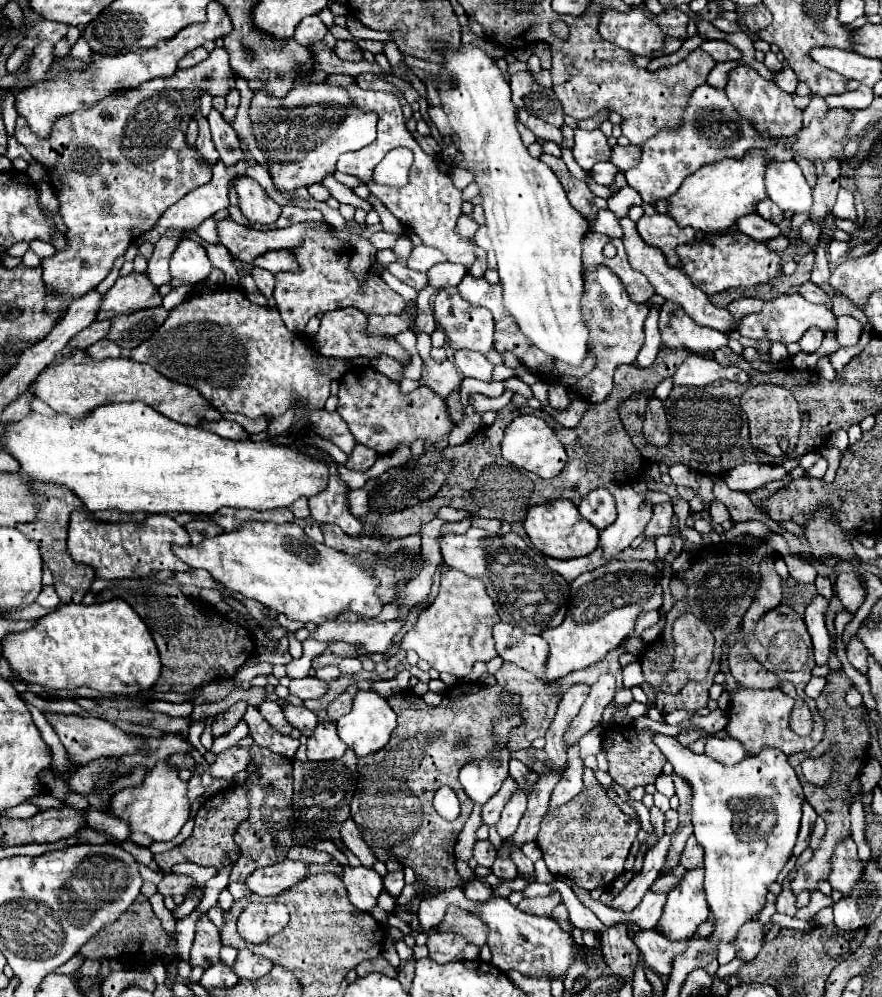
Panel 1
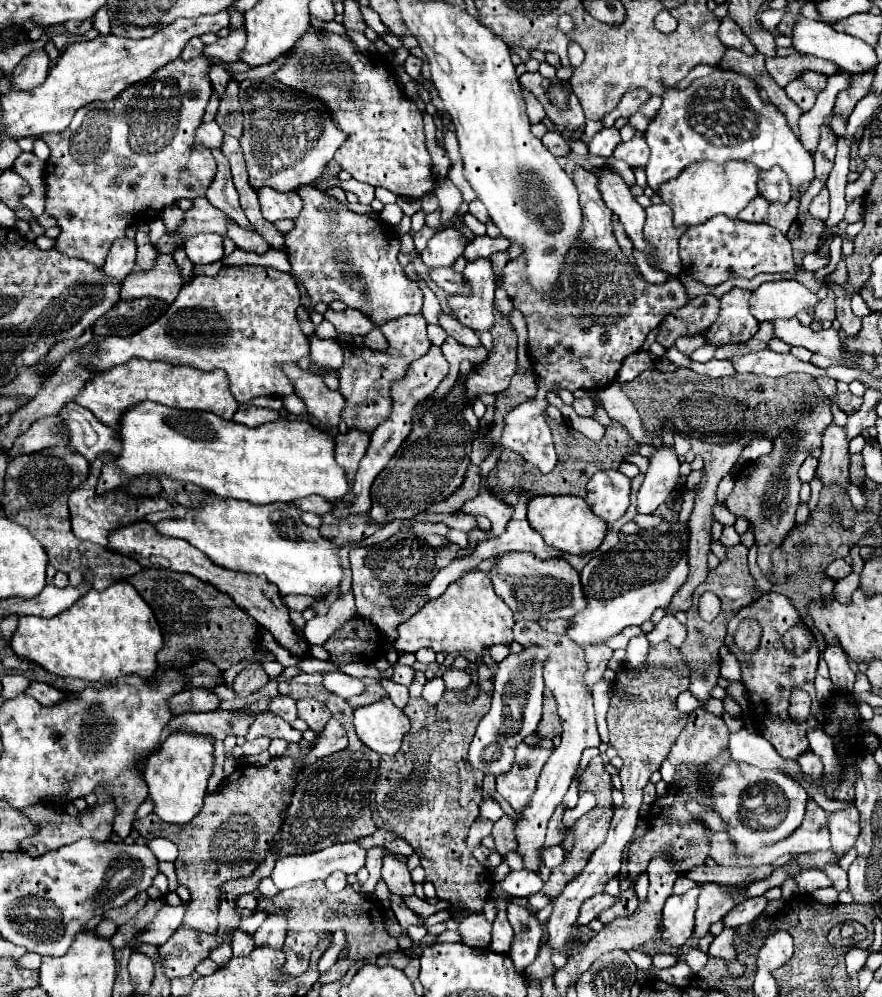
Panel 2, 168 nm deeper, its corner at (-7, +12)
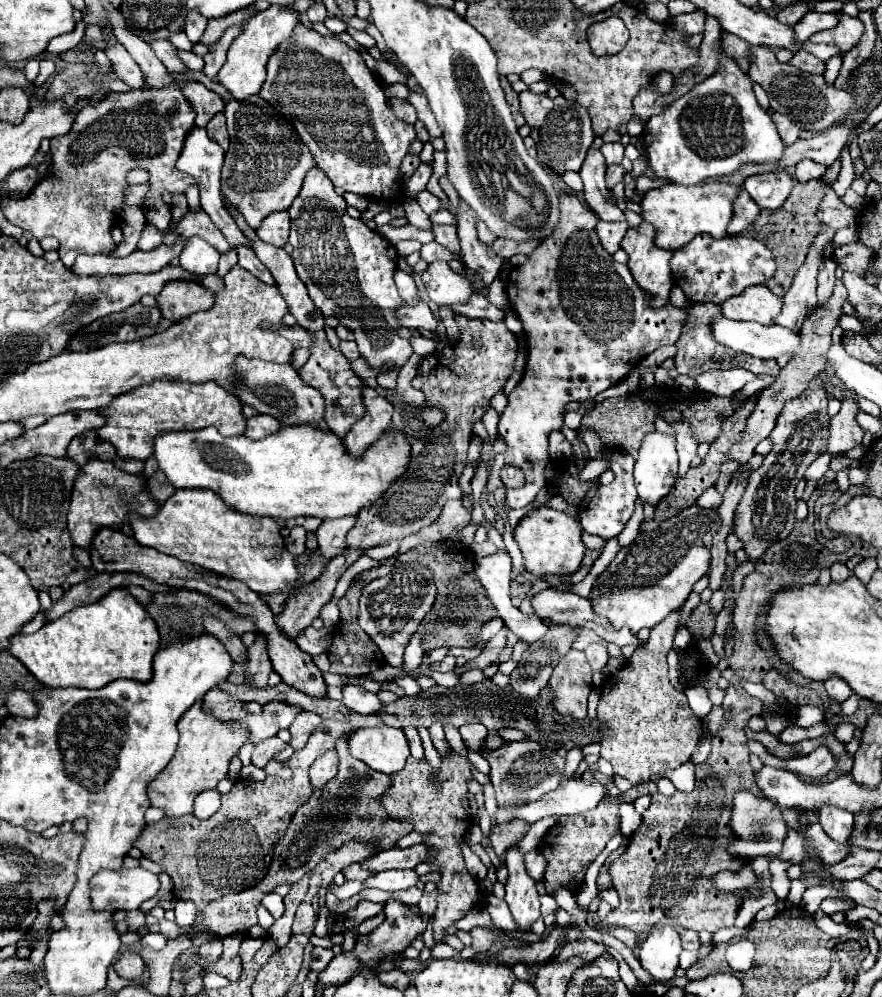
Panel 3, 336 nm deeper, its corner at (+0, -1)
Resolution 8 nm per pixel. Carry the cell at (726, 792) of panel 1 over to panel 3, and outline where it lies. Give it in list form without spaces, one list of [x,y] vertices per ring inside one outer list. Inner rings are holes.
[[[751,790],[735,792],[731,806],[731,832],[741,840],[785,840],[787,824],[783,812],[765,796],[757,796]]]

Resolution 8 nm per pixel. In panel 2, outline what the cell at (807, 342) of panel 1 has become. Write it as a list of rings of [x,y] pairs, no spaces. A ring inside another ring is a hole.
[[[826,289],[826,297],[816,305],[816,315],[822,319],[822,321],[832,321],[836,315],[834,315],[834,309],[836,309],[836,297],[834,297],[834,291],[832,289]]]

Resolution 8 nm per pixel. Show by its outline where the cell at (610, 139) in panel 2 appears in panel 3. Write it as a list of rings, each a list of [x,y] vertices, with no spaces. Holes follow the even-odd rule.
[[[615,142],[615,144],[603,144],[601,146],[601,154],[605,156],[605,162],[607,164],[621,164],[623,160],[623,144],[621,142]]]

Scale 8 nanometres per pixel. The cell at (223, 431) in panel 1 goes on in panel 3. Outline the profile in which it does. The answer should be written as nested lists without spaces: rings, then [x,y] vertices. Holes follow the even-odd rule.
[[[257,414],[257,416],[253,416],[253,418],[247,420],[245,436],[253,438],[253,440],[261,440],[261,438],[277,432],[279,426],[281,424],[273,416],[269,416],[269,414]]]

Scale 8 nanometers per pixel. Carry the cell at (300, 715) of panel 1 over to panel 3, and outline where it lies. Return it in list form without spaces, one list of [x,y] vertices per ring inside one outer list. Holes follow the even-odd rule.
[[[301,710],[301,712],[297,714],[297,718],[293,720],[291,728],[289,728],[289,732],[291,732],[291,742],[289,742],[289,744],[291,744],[295,750],[303,748],[303,746],[307,744],[309,736],[311,736],[311,732],[317,728],[317,724],[321,724],[321,718],[319,718],[317,714],[307,712],[307,710]]]

